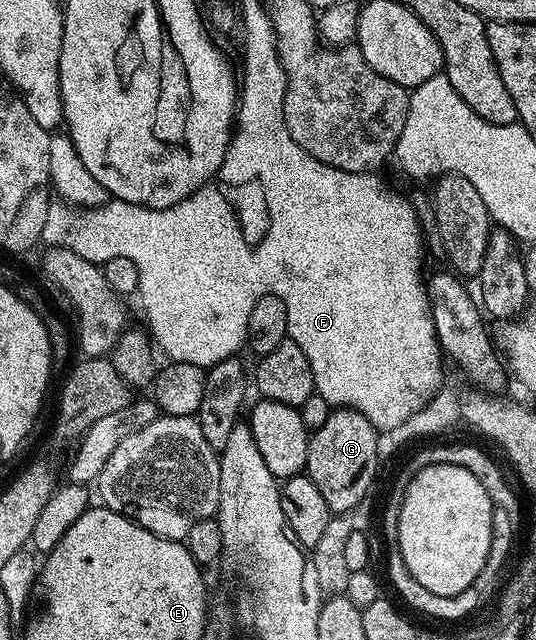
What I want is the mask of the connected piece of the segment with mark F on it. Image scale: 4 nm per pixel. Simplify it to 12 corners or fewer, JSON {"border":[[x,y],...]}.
{"border":[[242,69],[226,159],[165,209],[56,199],[42,241],[130,259],[169,362],[286,303],[328,405],[441,392],[407,196],[291,138]]}

